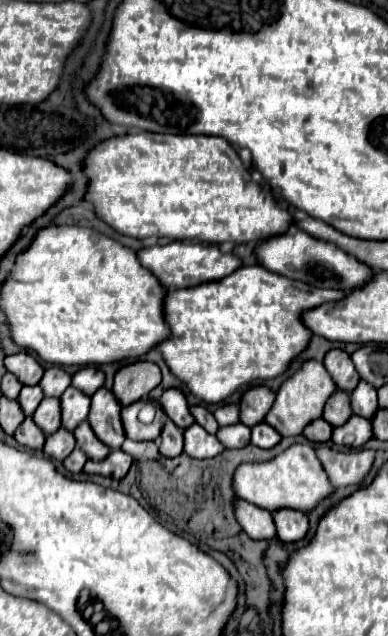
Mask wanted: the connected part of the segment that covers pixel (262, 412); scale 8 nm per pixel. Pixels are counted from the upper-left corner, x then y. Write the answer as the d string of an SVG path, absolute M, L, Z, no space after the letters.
M266 386L250 388L248 392L244 392L240 402L240 422L244 422L250 428L264 422L274 400L276 394L272 394L272 390L268 390Z

